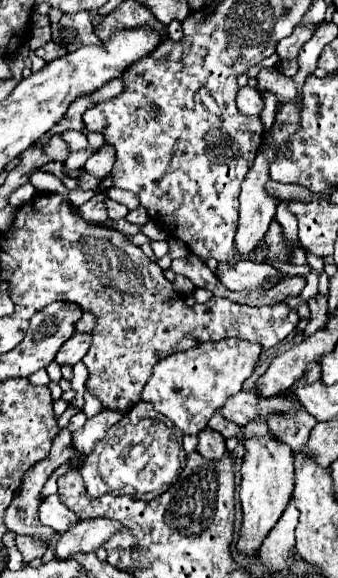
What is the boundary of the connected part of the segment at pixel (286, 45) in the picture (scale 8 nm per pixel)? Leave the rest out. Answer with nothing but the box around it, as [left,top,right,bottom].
[276,25,314,59]

